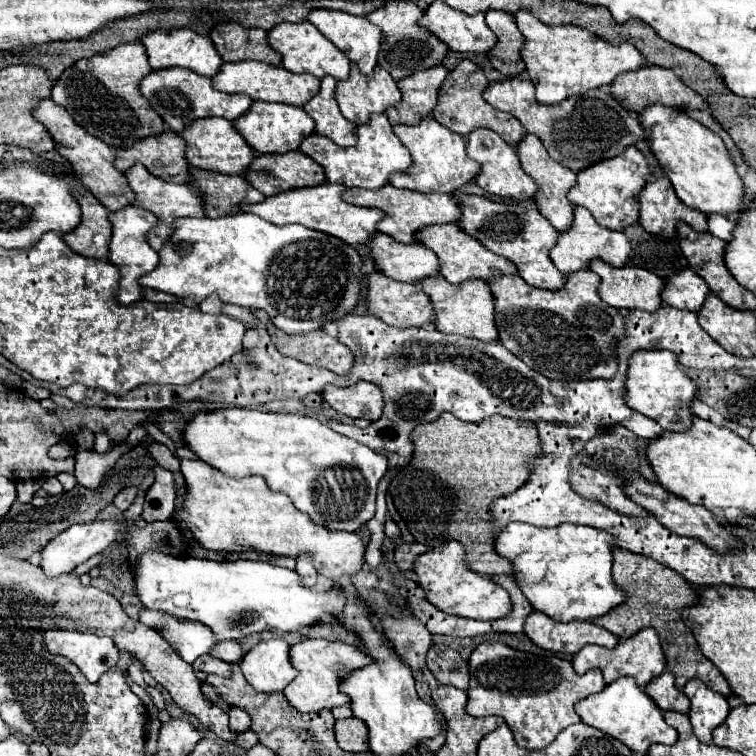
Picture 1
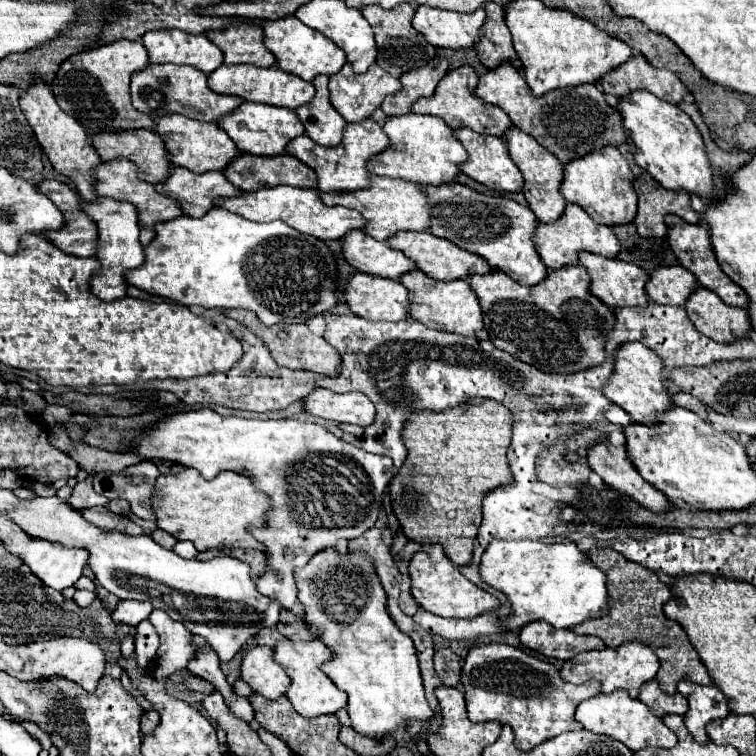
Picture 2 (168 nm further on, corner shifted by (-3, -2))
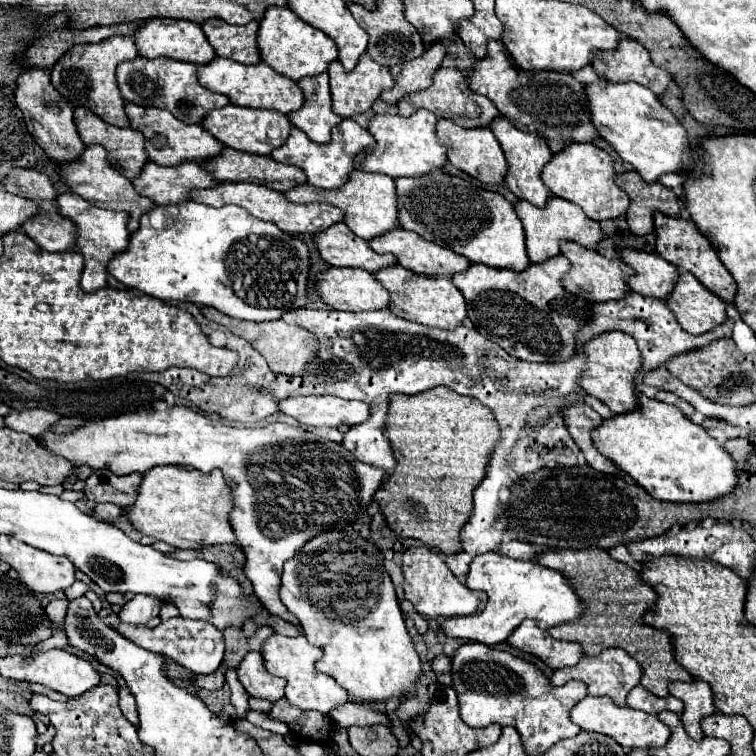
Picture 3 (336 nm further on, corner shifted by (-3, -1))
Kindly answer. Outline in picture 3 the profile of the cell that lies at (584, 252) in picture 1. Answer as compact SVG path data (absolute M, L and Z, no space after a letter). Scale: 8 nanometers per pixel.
M550 196L550 200L542 208L536 208L534 204L530 204L526 200L518 200L514 204L514 210L516 210L518 218L522 220L524 236L526 236L526 254L532 262L544 262L548 258L558 256L560 242L564 242L564 240L578 242L586 248L594 248L602 240L602 232L600 232L598 222L588 220L588 216L576 204L572 204L568 200L560 200L556 196Z

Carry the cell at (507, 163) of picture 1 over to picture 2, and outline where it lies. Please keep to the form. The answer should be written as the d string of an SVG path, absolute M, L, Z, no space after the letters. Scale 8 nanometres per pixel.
M466 127L454 131L454 135L458 137L458 141L468 151L468 161L462 165L462 173L466 173L470 179L486 185L492 191L508 191L508 193L522 191L524 177L518 171L518 167L514 165L512 157L508 155L508 147L506 147L504 139L492 137L492 135L480 135L480 133L476 133L472 129L466 129Z

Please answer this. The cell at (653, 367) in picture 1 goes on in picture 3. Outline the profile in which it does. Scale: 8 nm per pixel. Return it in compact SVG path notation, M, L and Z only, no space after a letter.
M604 332L602 336L594 336L584 344L586 364L582 376L578 378L578 386L584 388L586 394L598 398L604 406L612 408L614 414L630 412L638 406L638 392L634 380L640 370L640 350L636 348L636 340L624 332Z

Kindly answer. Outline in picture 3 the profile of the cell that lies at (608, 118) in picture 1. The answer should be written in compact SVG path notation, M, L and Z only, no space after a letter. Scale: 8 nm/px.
M490 40L486 56L472 64L468 86L472 92L488 96L518 130L544 136L552 152L560 152L570 142L592 142L598 138L596 128L590 124L584 84L568 72L522 72L508 58L500 40Z

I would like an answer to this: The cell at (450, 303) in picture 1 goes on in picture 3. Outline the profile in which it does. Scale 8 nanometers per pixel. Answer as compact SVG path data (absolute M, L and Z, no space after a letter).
M394 264L394 266L386 266L386 268L380 268L378 272L374 272L374 278L378 278L378 282L390 292L390 304L388 304L390 312L394 312L396 316L400 316L404 320L452 330L458 324L462 324L462 320L466 318L464 296L452 284L452 280L446 276L430 278L430 276L414 274L406 268L400 268L398 264Z

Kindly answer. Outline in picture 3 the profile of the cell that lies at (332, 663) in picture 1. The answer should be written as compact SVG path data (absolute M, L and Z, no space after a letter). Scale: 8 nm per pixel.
M272 634L260 650L262 658L264 658L264 666L272 676L282 676L286 678L286 700L292 706L298 706L300 710L318 710L322 714L328 714L332 708L342 706L348 702L348 694L346 690L342 690L342 686L332 680L330 676L322 674L316 670L314 662L322 656L322 648L312 646L304 634L296 636L296 638L288 638L282 634Z

